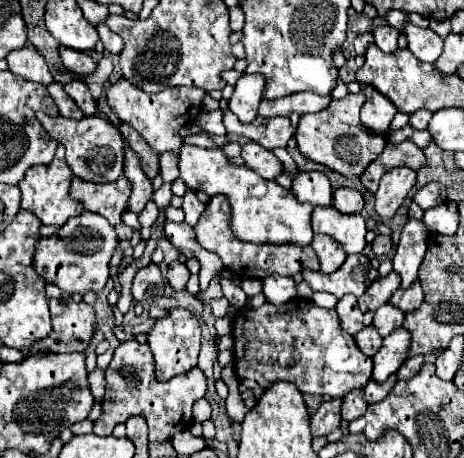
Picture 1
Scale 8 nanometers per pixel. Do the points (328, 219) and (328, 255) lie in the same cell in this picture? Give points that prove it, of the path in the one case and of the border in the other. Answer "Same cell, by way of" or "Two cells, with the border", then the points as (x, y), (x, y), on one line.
Two cells, with the border (315, 235), (323, 234), (329, 237), (347, 255)

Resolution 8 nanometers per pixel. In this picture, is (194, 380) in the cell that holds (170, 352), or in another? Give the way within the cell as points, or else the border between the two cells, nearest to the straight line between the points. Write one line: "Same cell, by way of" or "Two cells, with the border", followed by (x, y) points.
Two cells, with the border (148, 343), (154, 361), (154, 376), (160, 382), (166, 382), (166, 380), (171, 380), (173, 377), (187, 374), (192, 368), (197, 367)

